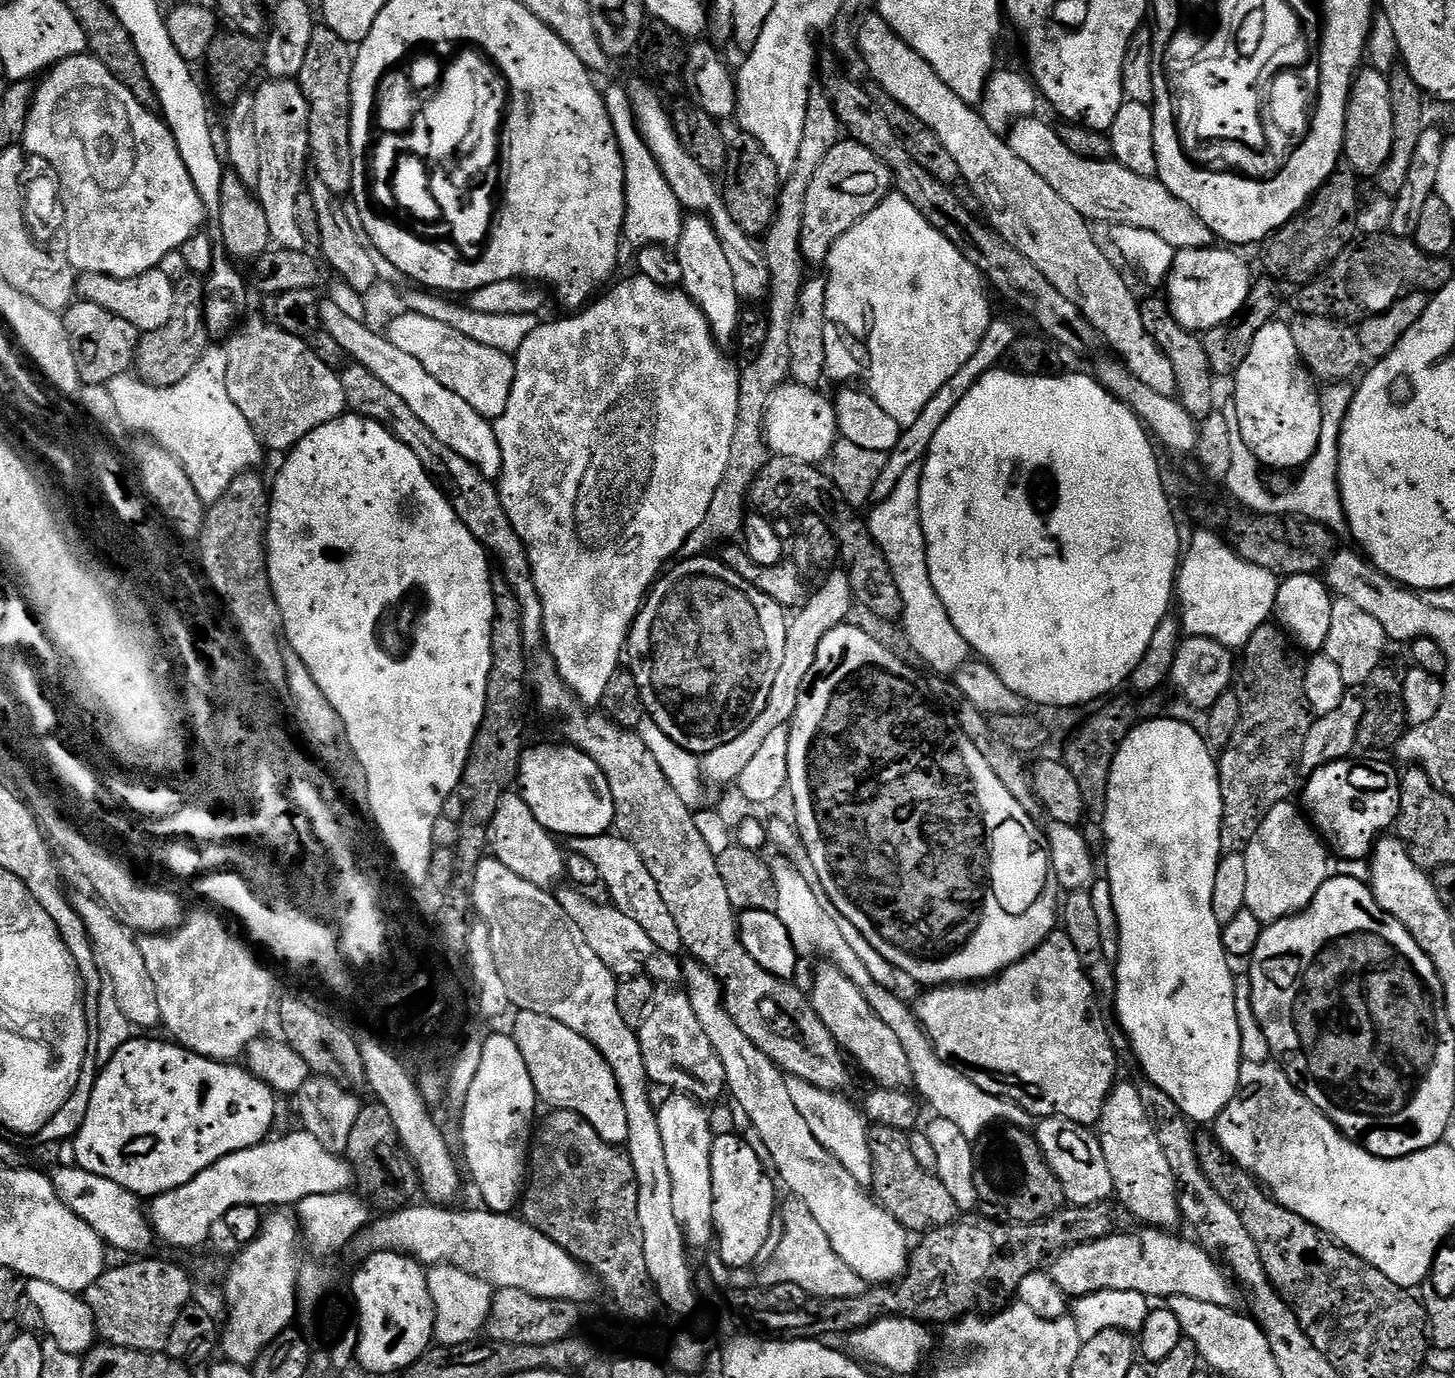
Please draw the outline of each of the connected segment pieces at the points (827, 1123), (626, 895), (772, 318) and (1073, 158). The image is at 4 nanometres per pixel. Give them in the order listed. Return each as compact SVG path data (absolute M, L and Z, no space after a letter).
M788 1076L786 1090L790 1090L790 1102L794 1102L798 1114L806 1120L806 1126L810 1126L810 1134L842 1167L856 1179L861 1186L871 1185L872 1159L870 1158L870 1142L868 1141L869 1121L863 1111L856 1108L844 1097L844 1094L827 1092L810 1082L806 1082L797 1076Z
M605 834L602 836L578 836L571 841L571 844L572 852L590 858L590 862L594 862L594 866L598 866L603 887L608 887L615 907L620 908L622 914L630 914L630 918L634 918L645 926L660 924L663 920L664 923L671 921L672 915L670 910L666 910L666 902L662 902L658 882L654 882L650 870L646 870L646 862L642 862L638 850L634 850L634 846L629 840L625 840L619 834Z
M814 80L808 88L807 98L807 112L806 125L803 127L802 143L798 150L798 156L795 158L794 166L791 168L791 174L786 178L785 183L781 185L780 196L777 200L776 215L772 219L765 231L764 244L762 242L762 251L764 253L764 260L767 263L767 269L770 270L771 286L768 291L768 300L766 307L768 307L768 321L766 321L767 336L766 342L763 343L762 350L758 355L754 356L747 364L745 369L742 368L739 380L739 402L738 402L738 418L735 419L734 433L730 442L730 457L726 466L726 473L723 475L722 482L718 484L718 488L714 492L714 497L710 500L710 507L706 512L706 518L698 529L688 535L687 542L681 548L681 555L685 559L692 559L695 556L705 555L716 542L720 540L728 540L736 535L736 537L743 531L743 525L746 519L746 511L744 512L744 504L747 505L749 490L752 487L757 475L764 469L770 459L768 446L764 441L764 418L766 406L769 404L769 398L772 396L774 390L785 383L791 372L790 368L790 346L789 346L789 332L790 322L794 310L797 309L798 298L803 288L806 275L804 276L804 268L806 269L806 262L800 252L800 236L802 230L802 214L805 212L806 191L810 188L810 181L814 176L819 166L822 166L822 161L826 158L826 154L839 143L842 136L842 126L836 116L836 111L832 108L831 97L827 93L827 87L820 81Z
M1036 119L1016 120L1007 133L1008 144L1026 166L1044 178L1085 220L1105 220L1141 233L1153 232L1172 250L1213 247L1214 237L1206 222L1202 222L1186 202L1179 200L1167 183L1159 184L1159 179L1139 176L1117 162L1084 160L1067 148L1059 131L1056 133L1046 121Z

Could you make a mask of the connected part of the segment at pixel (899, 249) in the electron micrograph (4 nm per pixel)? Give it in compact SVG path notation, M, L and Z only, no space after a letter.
M889 194L888 197L878 205L869 216L863 216L857 224L830 250L826 261L826 306L824 307L824 330L823 340L826 342L826 360L824 362L825 375L833 376L840 382L856 382L856 379L865 380L867 391L894 418L894 422L900 424L901 429L908 429L914 422L927 403L930 402L938 390L942 389L948 379L970 360L971 356L978 350L987 328L992 324L994 313L988 305L988 296L984 293L986 281L978 269L973 266L964 255L961 254L959 246L950 238L942 235L933 224L923 216L905 196Z

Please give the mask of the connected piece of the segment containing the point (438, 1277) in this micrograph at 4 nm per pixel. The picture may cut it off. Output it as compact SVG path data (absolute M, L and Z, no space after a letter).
M449 1264L429 1267L427 1273L430 1298L436 1311L435 1343L445 1348L473 1343L485 1331L488 1322L494 1295L492 1285L474 1274L466 1274L466 1270L458 1270Z

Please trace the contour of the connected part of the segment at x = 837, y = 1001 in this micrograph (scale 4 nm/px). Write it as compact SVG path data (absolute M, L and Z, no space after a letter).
M820 962L817 966L810 999L813 1010L826 1026L826 1030L830 1030L837 1045L860 1063L861 1070L870 1079L876 1080L872 1082L882 1088L903 1089L913 1083L913 1067L897 1034L874 1012L862 990L846 974L840 972L835 964Z

